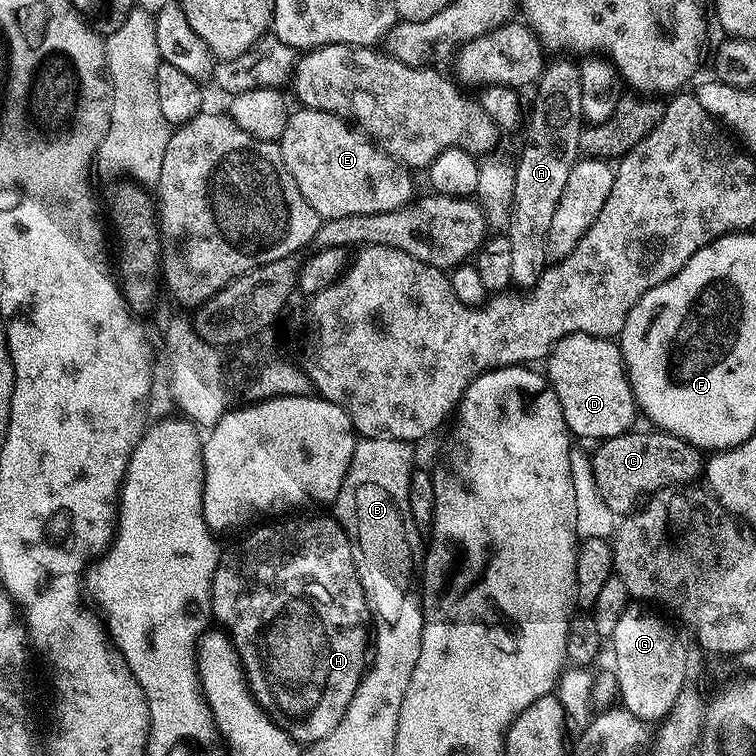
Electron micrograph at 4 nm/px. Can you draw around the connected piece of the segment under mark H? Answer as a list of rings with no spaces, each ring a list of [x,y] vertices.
[[[331,515],[328,516],[316,516],[313,520],[284,518],[279,522],[268,522],[272,524],[250,533],[237,548],[232,548],[229,552],[228,549],[221,551],[220,564],[216,567],[212,579],[212,616],[215,623],[228,633],[233,646],[236,647],[252,696],[279,728],[285,728],[292,735],[293,740],[304,746],[326,738],[334,730],[334,726],[342,722],[346,714],[346,706],[350,706],[350,698],[354,698],[354,690],[358,690],[358,682],[365,674],[366,653],[370,648],[370,613],[364,591],[358,582],[356,563],[352,557],[352,543],[348,541],[348,535],[344,532],[340,521]]]

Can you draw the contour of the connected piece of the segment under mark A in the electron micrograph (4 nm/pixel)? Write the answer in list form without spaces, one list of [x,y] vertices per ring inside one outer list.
[[[549,59],[544,65],[544,73],[540,75],[539,80],[534,85],[536,97],[532,100],[532,113],[527,113],[526,128],[528,124],[528,133],[524,136],[524,149],[520,152],[520,157],[515,157],[516,177],[514,178],[514,194],[512,195],[512,213],[508,219],[506,235],[510,242],[510,274],[512,275],[512,283],[517,289],[527,290],[536,284],[538,278],[542,276],[545,268],[550,263],[548,255],[548,235],[550,234],[550,221],[554,219],[554,210],[558,207],[558,198],[562,198],[562,190],[566,190],[566,178],[570,178],[570,170],[576,165],[576,161],[581,159],[580,151],[580,135],[586,126],[584,115],[582,114],[582,82],[580,81],[580,65],[575,59],[572,60],[552,60]]]

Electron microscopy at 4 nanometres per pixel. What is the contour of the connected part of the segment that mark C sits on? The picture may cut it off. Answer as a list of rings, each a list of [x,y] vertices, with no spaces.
[[[633,430],[609,440],[601,440],[595,445],[596,453],[591,453],[594,486],[610,510],[627,514],[637,507],[638,502],[674,484],[690,484],[702,472],[702,452],[687,440],[671,436],[668,432]]]

